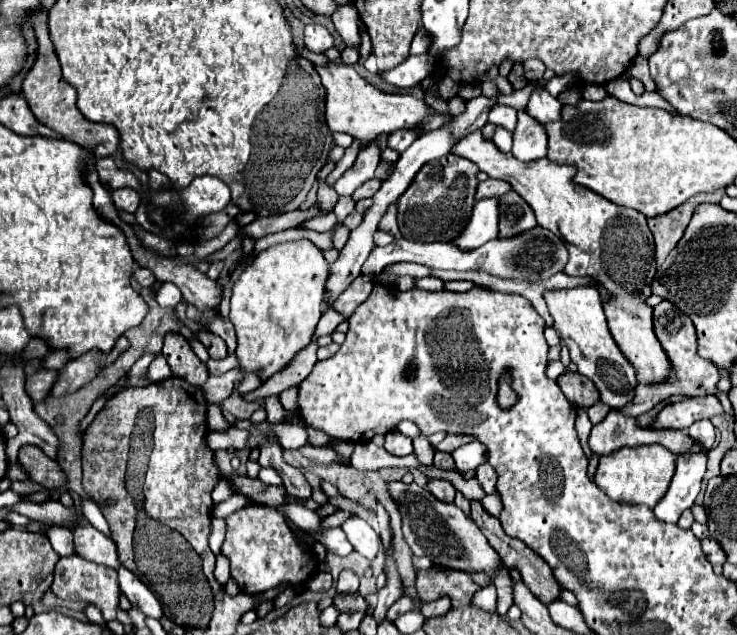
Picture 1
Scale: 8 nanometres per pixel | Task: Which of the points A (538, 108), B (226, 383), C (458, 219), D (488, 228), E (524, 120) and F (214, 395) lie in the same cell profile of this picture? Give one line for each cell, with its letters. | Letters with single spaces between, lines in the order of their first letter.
A
B F
C
D
E

